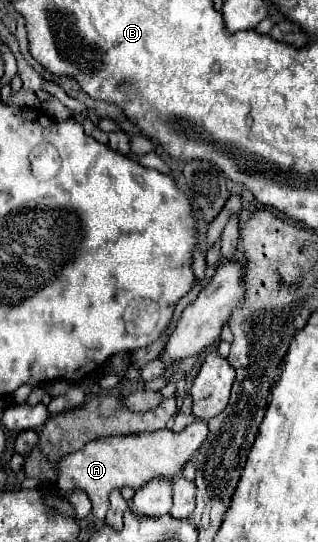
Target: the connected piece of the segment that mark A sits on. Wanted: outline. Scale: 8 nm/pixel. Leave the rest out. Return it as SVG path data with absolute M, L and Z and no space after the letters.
M194 421L180 433L170 429L140 433L140 435L112 435L88 443L84 449L66 455L60 461L58 477L58 497L66 499L72 491L84 491L92 501L92 513L104 519L108 511L108 497L114 489L130 487L140 489L152 479L174 479L182 473L184 465L194 457L208 435L208 425L204 421Z

